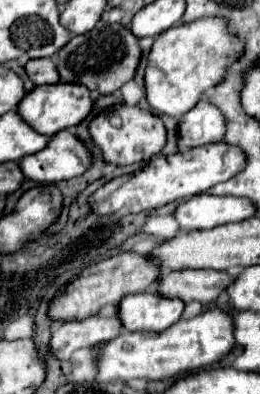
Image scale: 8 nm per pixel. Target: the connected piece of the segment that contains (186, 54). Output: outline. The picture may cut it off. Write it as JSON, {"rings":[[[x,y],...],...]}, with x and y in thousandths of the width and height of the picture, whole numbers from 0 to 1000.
{"rings":[[[758,48],[627,79],[596,94],[565,140],[558,251],[573,272],[658,297],[704,292],[727,272],[750,272],[788,226],[812,226],[858,201],[865,170],[912,150],[927,129],[935,109],[865,74],[865,48]]]}

